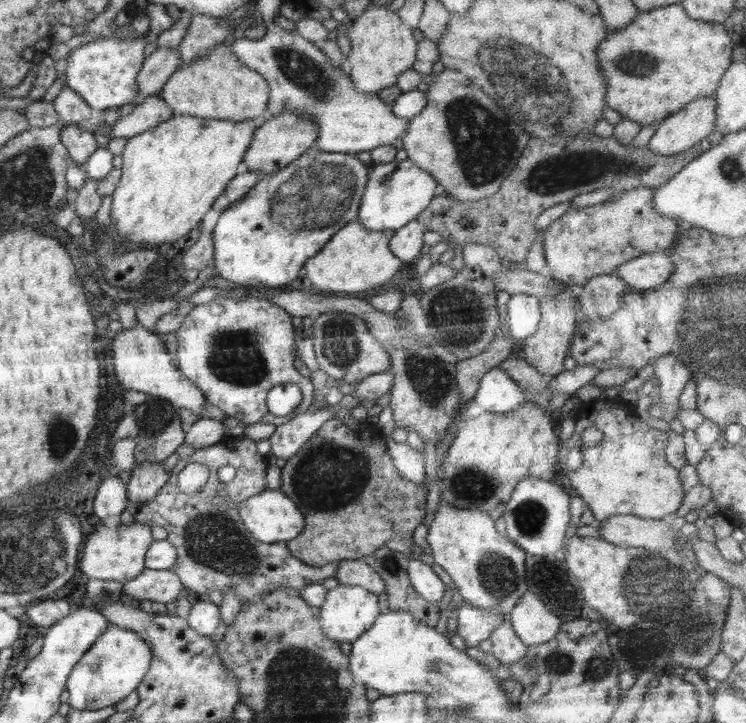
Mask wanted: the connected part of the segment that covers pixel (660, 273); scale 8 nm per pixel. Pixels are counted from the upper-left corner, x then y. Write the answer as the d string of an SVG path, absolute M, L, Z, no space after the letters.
M659 251L633 258L614 272L629 286L631 290L641 291L654 288L666 282L674 272L670 251Z

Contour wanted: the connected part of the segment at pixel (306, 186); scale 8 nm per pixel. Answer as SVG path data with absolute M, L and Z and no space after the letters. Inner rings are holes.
M311 147L306 153L301 154L296 161L292 162L289 166L278 170L278 172L264 175L254 187L252 187L241 199L236 201L233 205L228 207L220 215L217 220L216 226L212 230L212 242L214 242L214 258L215 262L212 265L213 271L218 273L218 276L222 279L226 279L232 283L244 284L252 290L260 290L264 286L265 291L278 291L280 287L290 284L292 280L296 280L298 272L304 268L304 263L318 254L320 250L326 245L326 242L330 241L330 238L334 237L334 234L338 232L343 226L346 226L349 222L356 221L359 213L359 206L361 203L362 195L364 194L366 181L368 181L368 170L365 164L360 162L359 158L355 154L350 153L334 153L323 152L314 147Z

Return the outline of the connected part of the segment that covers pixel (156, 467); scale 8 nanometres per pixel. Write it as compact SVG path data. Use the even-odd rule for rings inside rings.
M150 461L135 462L127 484L128 500L130 503L145 503L167 483L169 474L163 463Z

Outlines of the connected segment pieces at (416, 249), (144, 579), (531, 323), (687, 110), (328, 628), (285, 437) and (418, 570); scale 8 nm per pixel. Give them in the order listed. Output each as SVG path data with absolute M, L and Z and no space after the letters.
M416 219L395 230L395 234L389 241L392 255L397 256L400 260L404 260L404 263L407 262L407 264L408 260L412 262L418 259L420 251L425 245L423 242L425 231L425 226Z
M144 569L138 577L123 583L123 594L139 602L175 602L181 597L182 583L172 569Z
M513 294L507 307L509 333L516 340L532 337L538 330L541 319L538 297L529 294Z
M710 95L710 98L696 98L696 100L688 102L686 106L682 106L682 110L678 110L676 114L661 121L646 148L650 152L664 156L685 152L708 135L713 134L714 123L716 123L716 100L714 100L714 95Z
M340 585L334 590L328 590L326 600L319 607L319 622L323 634L340 643L354 642L354 640L366 633L366 630L370 629L370 626L374 624L376 618L380 615L378 597L378 595L365 590L362 586Z
M340 405L334 406L334 411L331 409L319 409L316 412L306 411L287 423L277 426L269 438L271 454L286 459L294 456L327 420L339 415L338 408Z
M410 558L407 571L410 583L416 593L429 602L438 603L442 600L446 592L446 585L430 565L423 563L420 559L413 560Z

